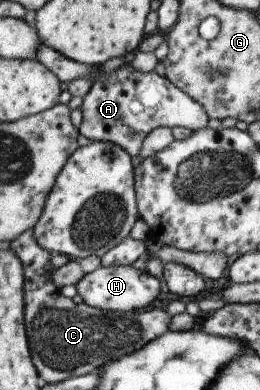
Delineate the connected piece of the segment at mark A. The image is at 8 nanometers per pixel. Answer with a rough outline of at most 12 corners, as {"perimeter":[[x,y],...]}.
{"perimeter":[[125,63],[82,97],[78,133],[135,157],[155,127],[200,130],[200,103]]}

